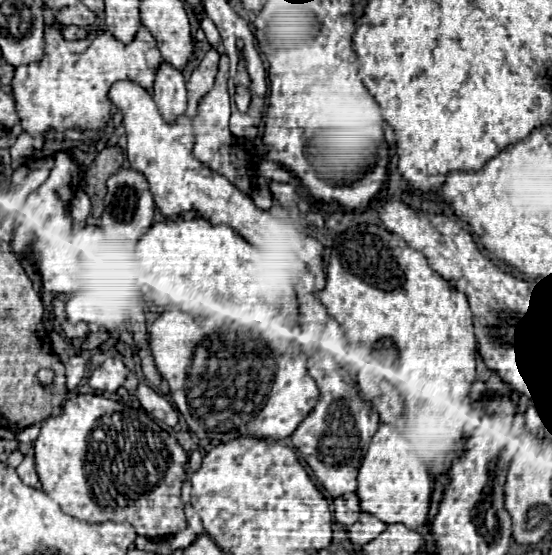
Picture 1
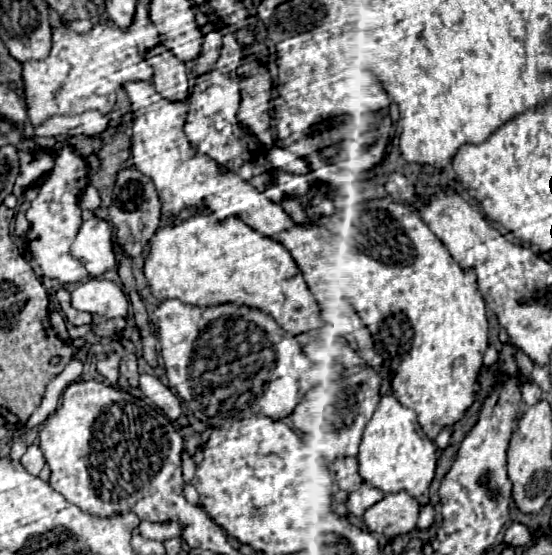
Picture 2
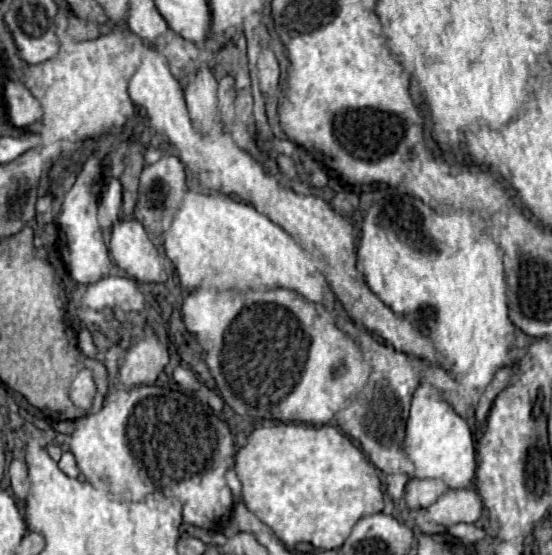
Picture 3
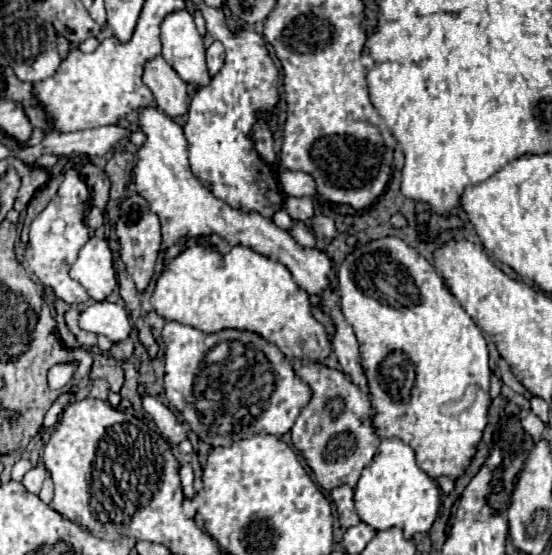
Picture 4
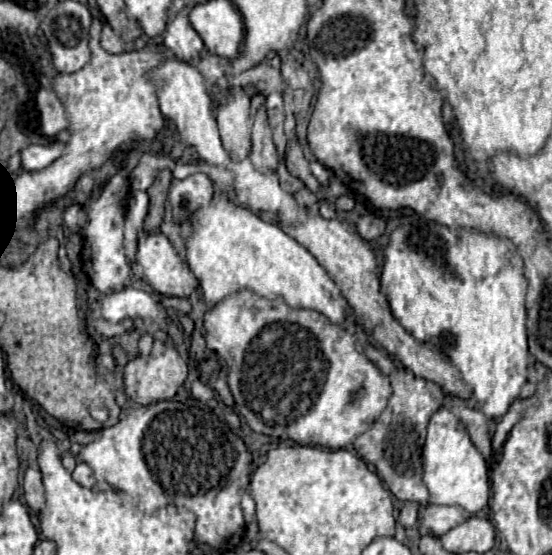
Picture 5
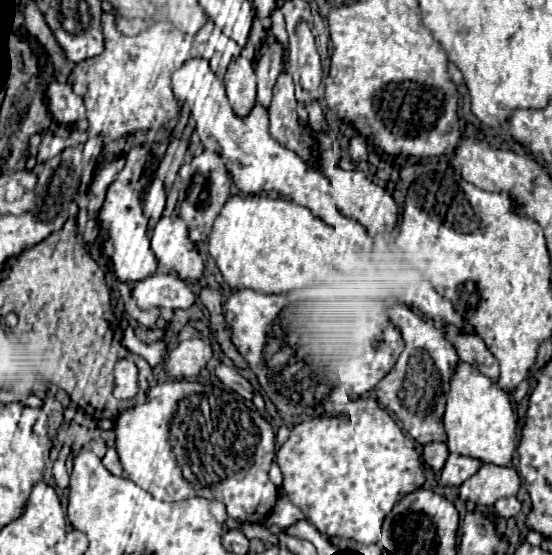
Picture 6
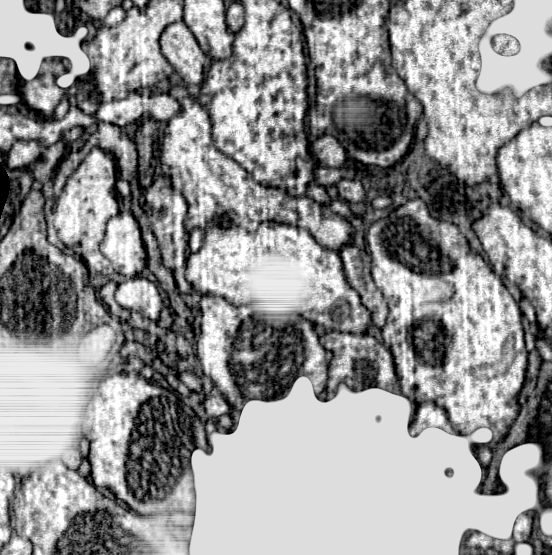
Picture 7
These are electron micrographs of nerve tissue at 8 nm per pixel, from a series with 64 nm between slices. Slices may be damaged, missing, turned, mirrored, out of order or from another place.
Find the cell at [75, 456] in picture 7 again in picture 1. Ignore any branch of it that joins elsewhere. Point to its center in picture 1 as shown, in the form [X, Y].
[27, 471]

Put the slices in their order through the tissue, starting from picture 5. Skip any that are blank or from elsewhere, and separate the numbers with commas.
5, 3, 6, 1, 2, 4, 7

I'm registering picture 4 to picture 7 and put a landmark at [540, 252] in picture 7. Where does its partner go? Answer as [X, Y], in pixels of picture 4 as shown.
[510, 295]

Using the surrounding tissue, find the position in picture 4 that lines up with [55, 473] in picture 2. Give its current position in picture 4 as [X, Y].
[56, 493]

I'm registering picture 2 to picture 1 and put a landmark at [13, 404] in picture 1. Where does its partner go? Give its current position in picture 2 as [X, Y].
[15, 394]

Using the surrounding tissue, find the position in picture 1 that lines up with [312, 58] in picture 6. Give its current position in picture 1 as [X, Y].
[246, 79]

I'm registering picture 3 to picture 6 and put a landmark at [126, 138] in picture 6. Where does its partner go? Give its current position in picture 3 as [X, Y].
[84, 141]

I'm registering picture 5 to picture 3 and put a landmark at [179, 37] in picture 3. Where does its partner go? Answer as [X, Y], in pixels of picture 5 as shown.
[213, 54]

